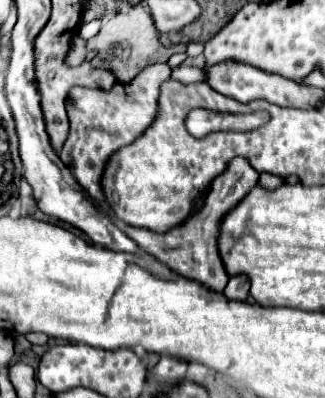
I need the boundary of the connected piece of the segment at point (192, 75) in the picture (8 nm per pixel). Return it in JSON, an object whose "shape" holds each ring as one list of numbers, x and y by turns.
{"shape":[[179,65,173,69,171,73,173,79,177,79,179,83,205,83,205,69,199,67,187,67,187,65]]}

